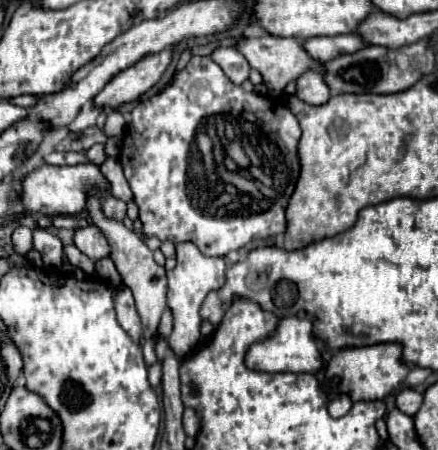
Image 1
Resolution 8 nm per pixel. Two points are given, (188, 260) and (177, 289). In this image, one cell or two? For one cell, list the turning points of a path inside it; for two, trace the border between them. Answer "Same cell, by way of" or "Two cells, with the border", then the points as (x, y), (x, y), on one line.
Same cell, by way of (184, 278)

